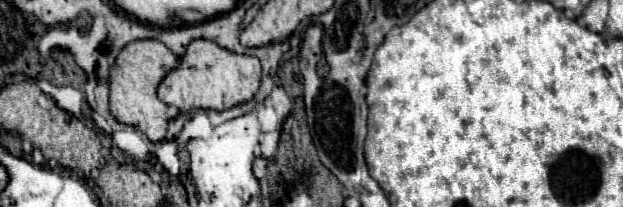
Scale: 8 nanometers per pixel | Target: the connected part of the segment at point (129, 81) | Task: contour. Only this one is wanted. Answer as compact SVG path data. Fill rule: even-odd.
M136 40L122 48L122 52L116 56L114 66L110 68L110 112L112 116L122 122L136 126L142 130L150 142L160 142L166 136L168 118L166 108L162 100L156 96L156 88L162 82L162 78L178 68L178 58L158 40Z

